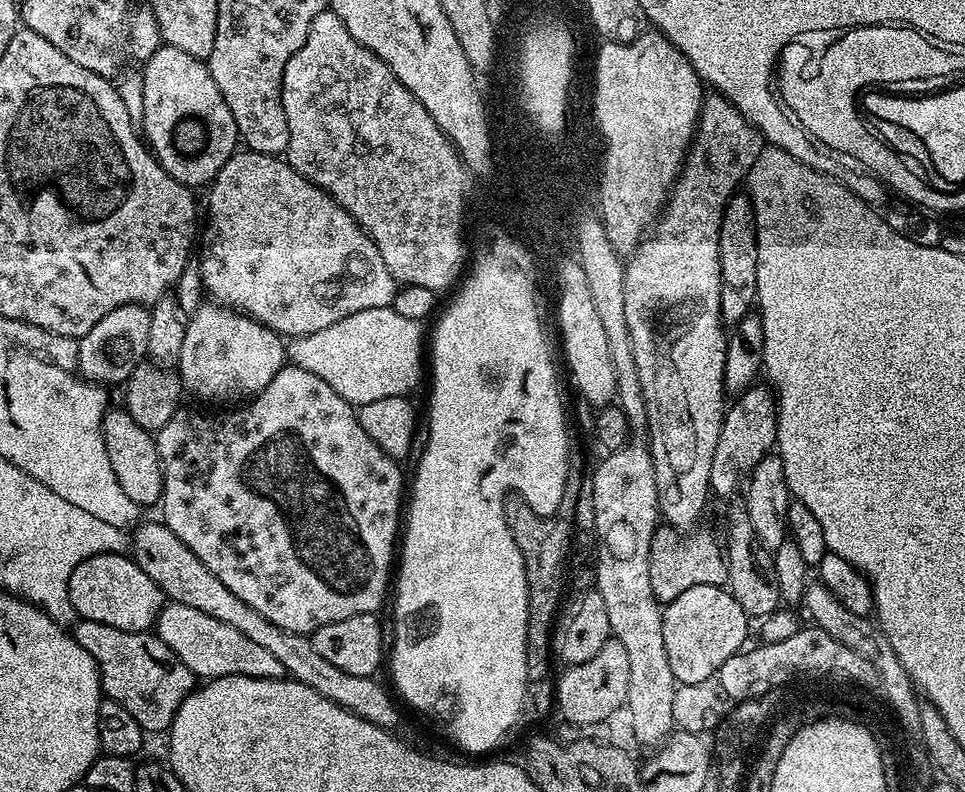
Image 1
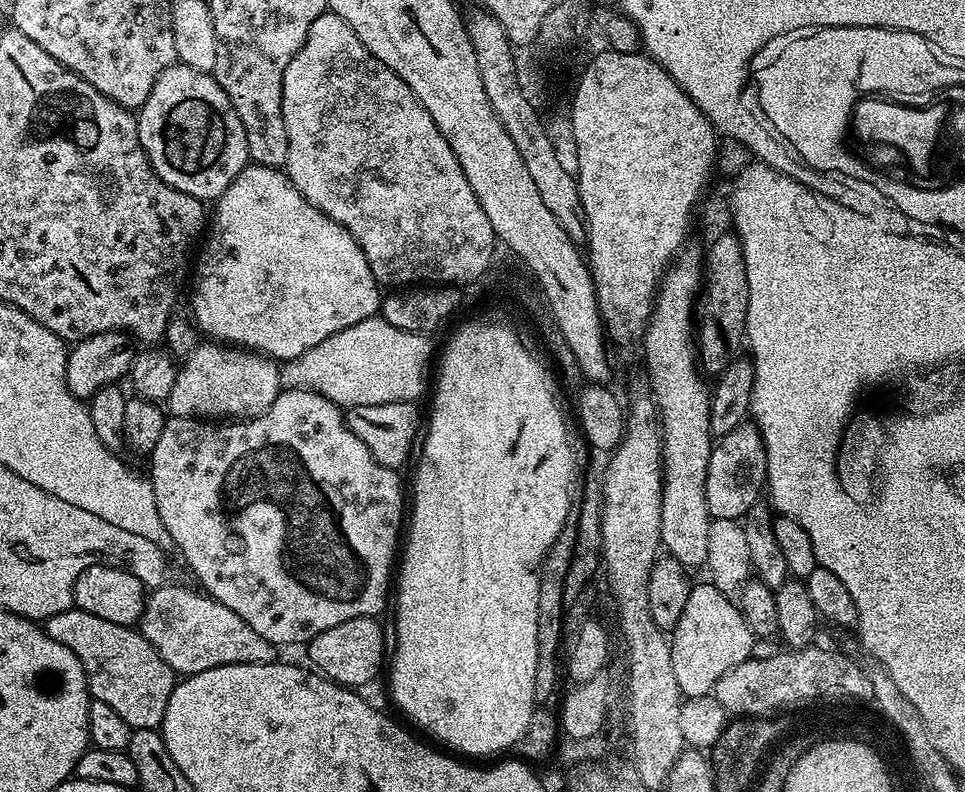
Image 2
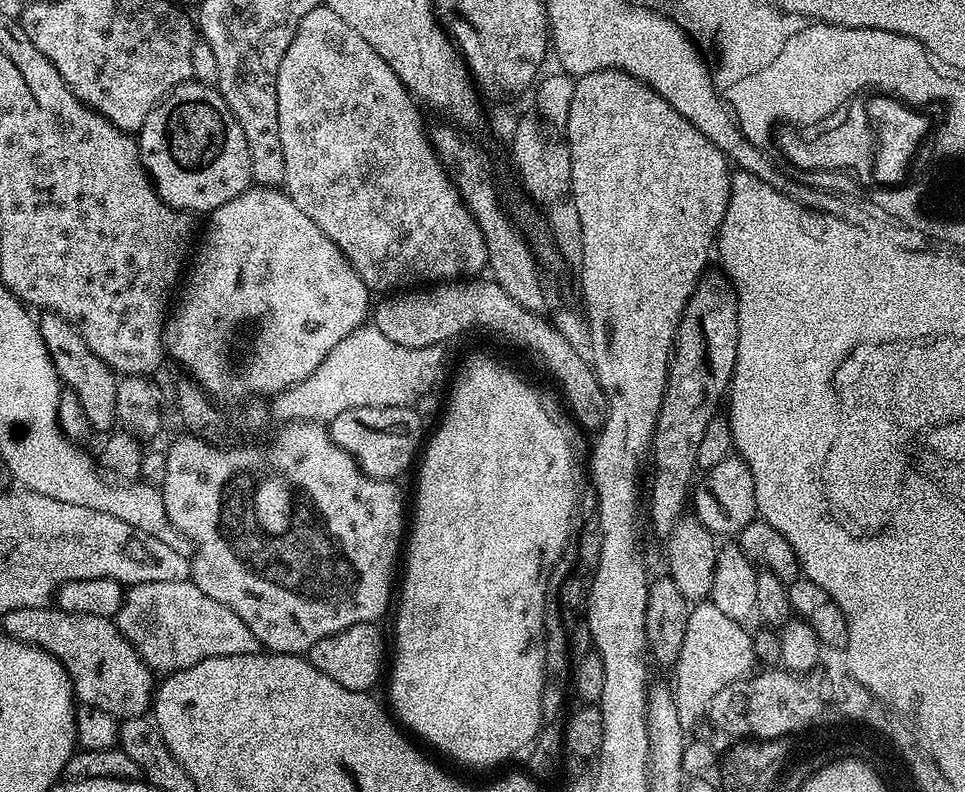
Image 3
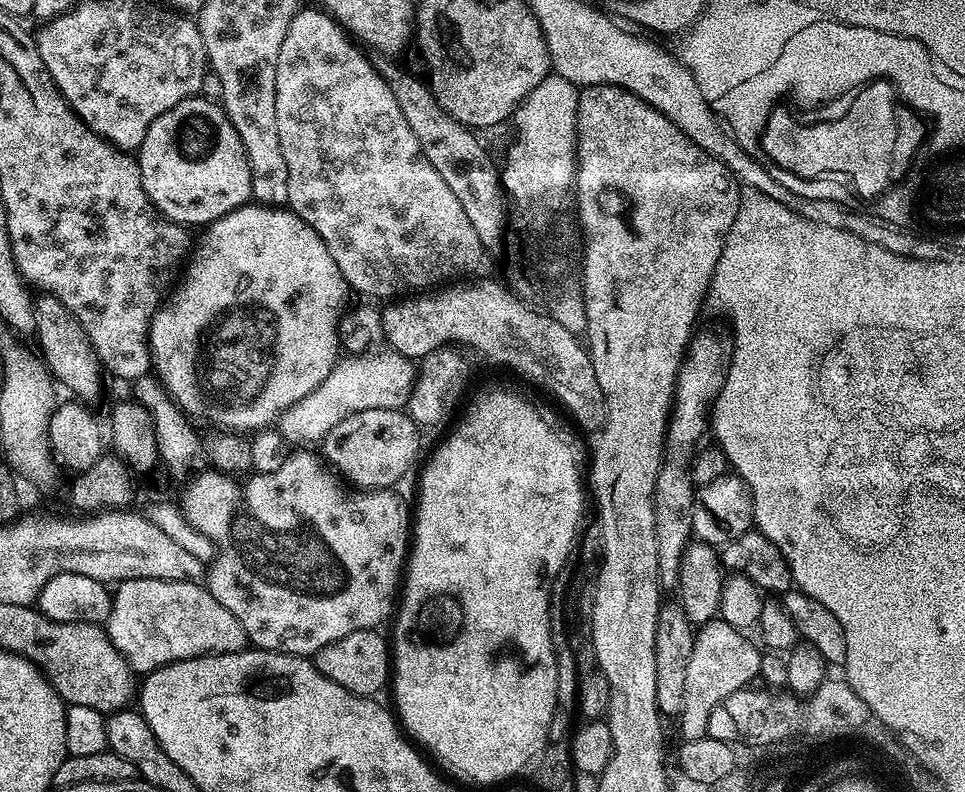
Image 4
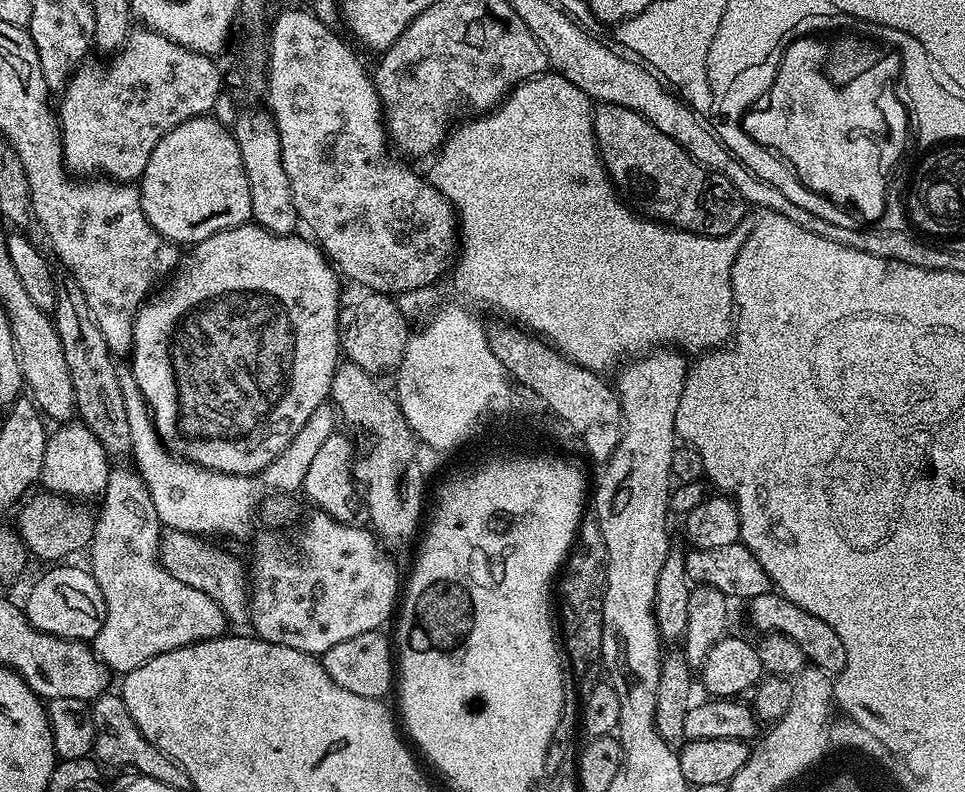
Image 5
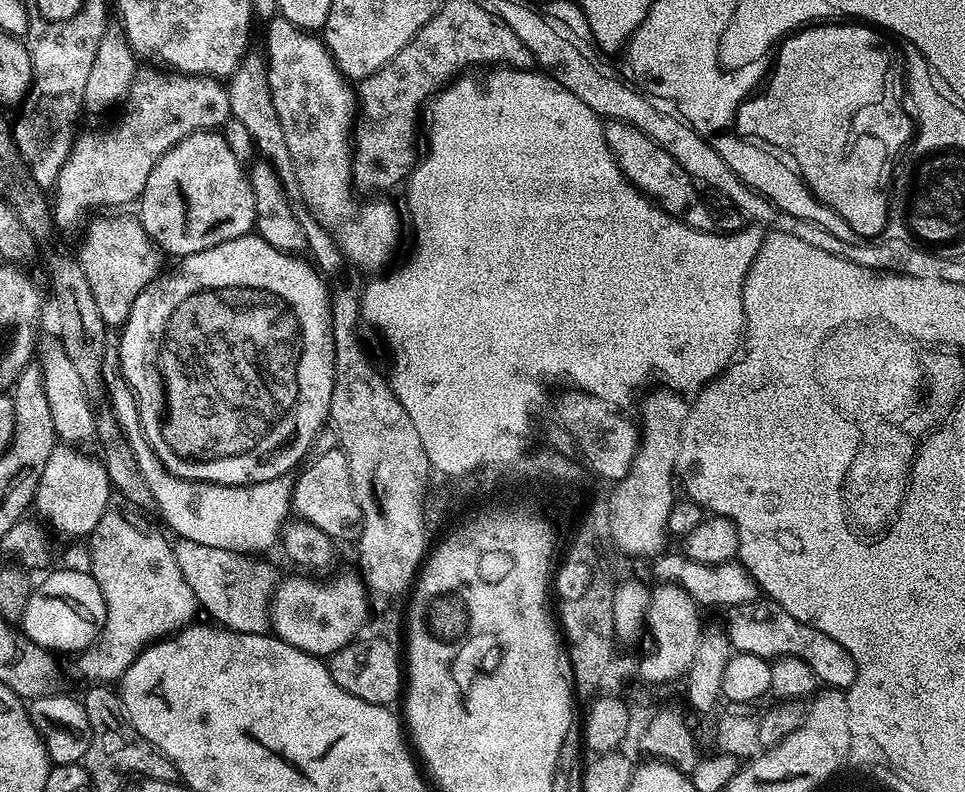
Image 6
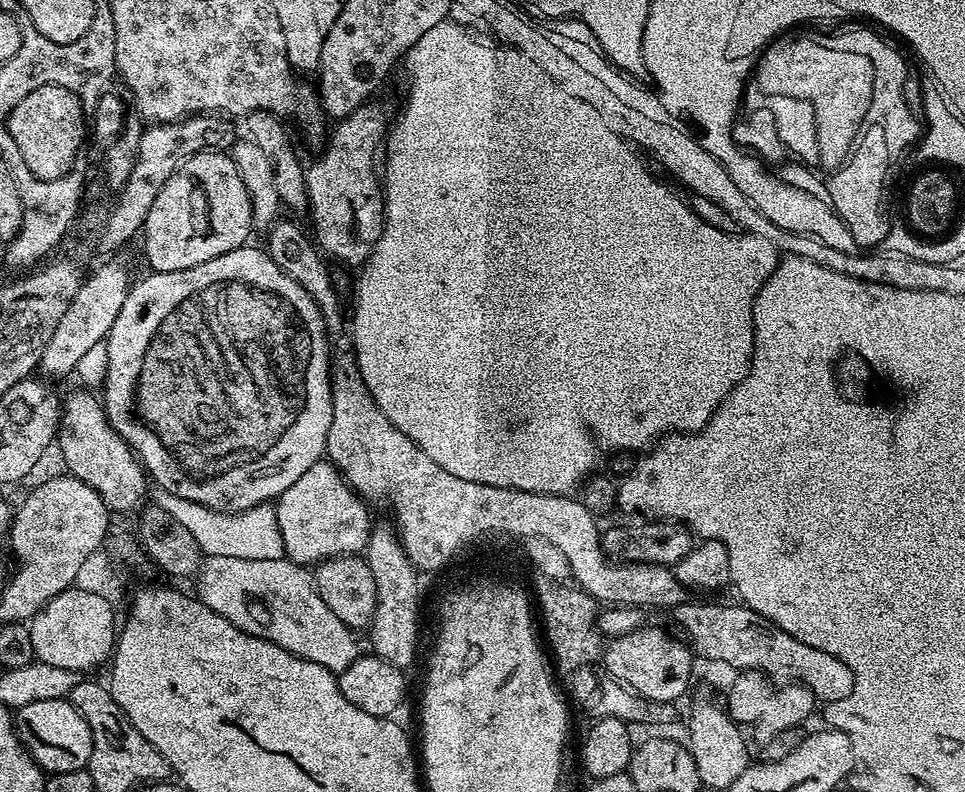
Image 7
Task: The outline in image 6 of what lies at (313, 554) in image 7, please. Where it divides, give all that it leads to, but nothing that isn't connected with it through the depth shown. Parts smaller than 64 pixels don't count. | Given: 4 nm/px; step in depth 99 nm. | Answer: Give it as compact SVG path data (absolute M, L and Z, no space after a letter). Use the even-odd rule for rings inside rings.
M334 446L329 452L320 452L317 460L299 477L295 477L292 485L292 507L295 515L307 524L313 524L333 540L343 541L343 536L348 536L357 531L360 526L360 507L354 498L354 486L350 486L350 466L346 462L346 454Z

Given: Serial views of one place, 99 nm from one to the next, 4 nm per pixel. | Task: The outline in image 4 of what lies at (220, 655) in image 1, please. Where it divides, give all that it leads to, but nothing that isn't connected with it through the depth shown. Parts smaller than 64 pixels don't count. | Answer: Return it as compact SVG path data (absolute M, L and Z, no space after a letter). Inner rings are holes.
M154 578L122 579L112 592L112 609L106 621L110 642L126 658L133 673L147 674L155 668L189 660L195 656L210 656L214 652L238 652L248 644L242 622L210 594L203 583L191 580L155 580Z

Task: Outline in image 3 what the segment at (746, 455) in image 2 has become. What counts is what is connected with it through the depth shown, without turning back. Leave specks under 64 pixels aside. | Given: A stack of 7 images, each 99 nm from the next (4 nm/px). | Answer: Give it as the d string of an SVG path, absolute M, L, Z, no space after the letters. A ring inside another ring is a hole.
M739 454L728 455L724 461L705 471L695 481L690 504L693 509L696 507L696 519L702 526L706 526L706 530L710 530L713 536L735 537L758 516L754 498L754 474L750 474L750 466Z

